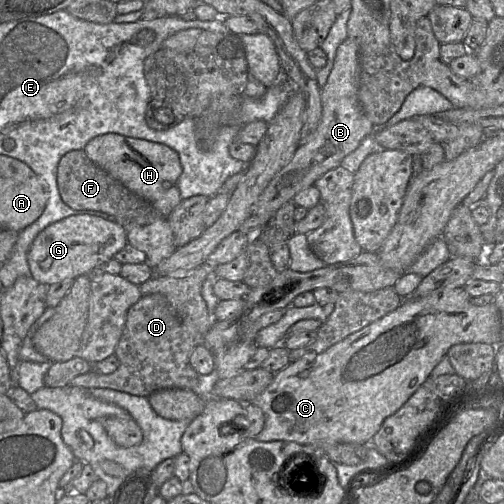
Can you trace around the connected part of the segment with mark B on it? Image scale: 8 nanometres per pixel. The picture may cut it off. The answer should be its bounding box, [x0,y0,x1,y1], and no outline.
[254,37,374,225]

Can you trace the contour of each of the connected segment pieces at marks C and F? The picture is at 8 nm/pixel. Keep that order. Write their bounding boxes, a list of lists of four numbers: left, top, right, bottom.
[[251,287,502,445],[57,150,164,231]]

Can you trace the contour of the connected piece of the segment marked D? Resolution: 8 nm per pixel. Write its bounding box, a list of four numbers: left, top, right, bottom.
[69,294,204,397]

